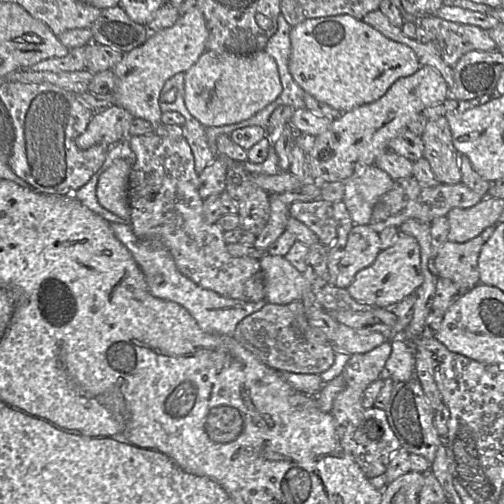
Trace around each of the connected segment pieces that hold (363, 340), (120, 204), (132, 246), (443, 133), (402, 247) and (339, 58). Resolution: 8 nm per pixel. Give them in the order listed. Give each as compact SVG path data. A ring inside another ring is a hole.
M340 324L333 340L330 342L336 352L352 355L368 352L390 341L380 332L368 329L353 329Z
M117 160L100 176L96 186L96 197L100 205L127 221L130 217L128 202L130 171L129 161Z
M110 223L117 239L129 250L142 270L150 293L157 298L168 300L185 308L195 319L200 328L208 333L232 336L237 324L267 303L243 301L224 297L212 290L203 288L183 275L177 268L171 253L156 240L139 238L129 223Z
M445 115L429 120L421 138L424 144L423 157L428 160L436 179L443 184L461 183L460 154L453 146Z
M399 232L392 246L381 250L370 266L355 275L347 291L353 299L361 303L373 307L391 308L404 298L414 295L423 281L420 245L413 236Z
M349 15L306 19L291 28L290 42L288 69L293 80L317 101L342 113L378 100L395 81L414 74L421 67L411 48L388 39L362 20Z

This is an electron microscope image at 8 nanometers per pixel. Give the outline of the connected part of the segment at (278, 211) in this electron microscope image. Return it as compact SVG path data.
M270 194L270 217L264 229L256 236L254 247L264 251L286 230L286 223L289 217L288 206L282 202L277 194Z

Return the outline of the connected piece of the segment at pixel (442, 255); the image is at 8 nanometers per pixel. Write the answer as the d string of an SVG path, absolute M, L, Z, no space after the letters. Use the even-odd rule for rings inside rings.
M494 223L487 227L477 237L466 242L445 242L433 258L434 274L440 278L451 280L460 290L461 295L479 284L478 258L483 245L491 237L501 223Z

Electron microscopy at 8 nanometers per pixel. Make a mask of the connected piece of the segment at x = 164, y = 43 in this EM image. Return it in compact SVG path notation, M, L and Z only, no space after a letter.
M195 6L182 14L171 27L148 37L143 44L124 53L121 61L113 69L116 77L116 87L113 92L116 106L128 110L134 118L148 121L156 129L161 124L163 114L160 109L160 94L164 84L172 76L185 73L197 62L207 49L208 38L209 31L203 13Z

